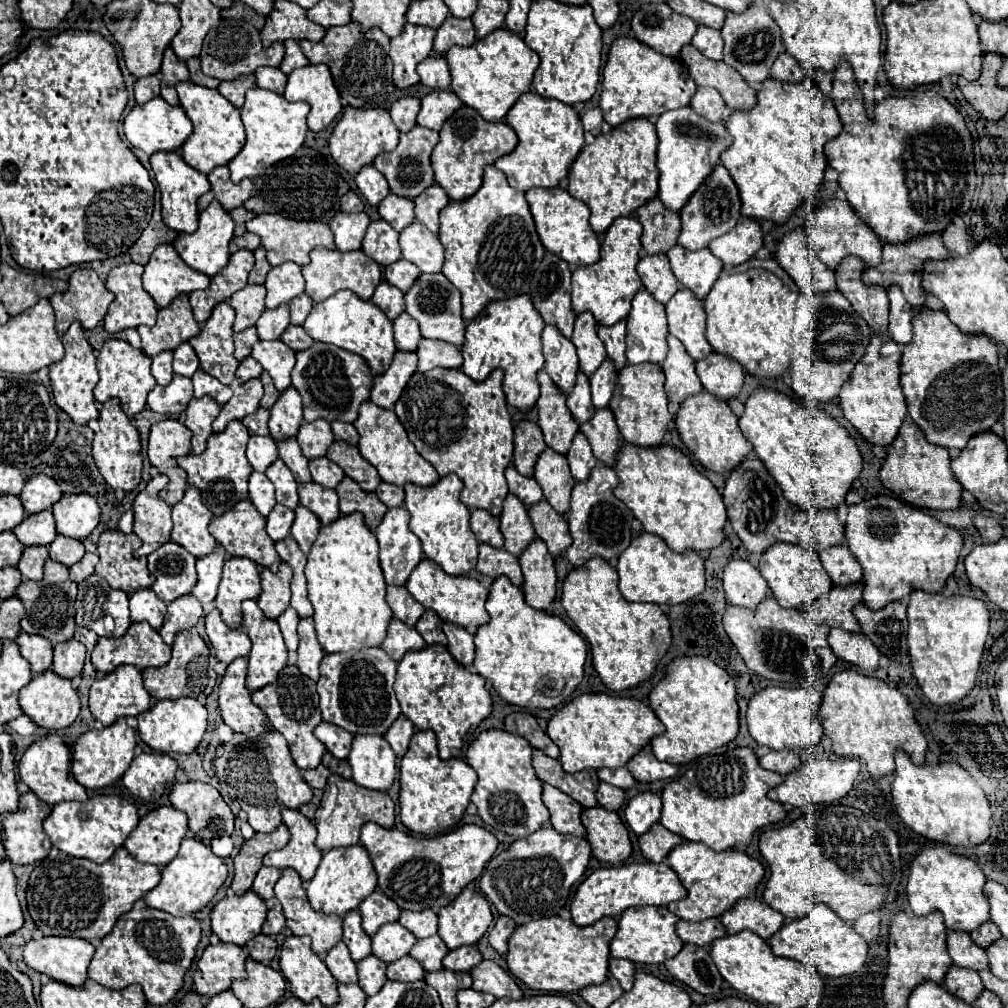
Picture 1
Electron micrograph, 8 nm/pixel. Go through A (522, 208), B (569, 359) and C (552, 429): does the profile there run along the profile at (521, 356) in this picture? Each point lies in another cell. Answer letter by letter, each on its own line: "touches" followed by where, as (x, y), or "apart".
A: touches (497, 299)
B: touches (542, 347)
C: touches (538, 385)

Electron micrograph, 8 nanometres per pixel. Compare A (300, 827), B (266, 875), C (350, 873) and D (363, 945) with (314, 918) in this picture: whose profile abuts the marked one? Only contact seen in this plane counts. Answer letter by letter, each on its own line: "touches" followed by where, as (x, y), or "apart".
A: touches (296, 872)
B: touches (275, 883)
C: touches (314, 908)
D: touches (342, 928)

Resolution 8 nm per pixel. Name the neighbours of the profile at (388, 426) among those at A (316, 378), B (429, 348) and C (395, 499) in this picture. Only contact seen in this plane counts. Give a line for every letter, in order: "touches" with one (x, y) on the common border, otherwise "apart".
A: touches (358, 409)
B: apart
C: touches (392, 482)

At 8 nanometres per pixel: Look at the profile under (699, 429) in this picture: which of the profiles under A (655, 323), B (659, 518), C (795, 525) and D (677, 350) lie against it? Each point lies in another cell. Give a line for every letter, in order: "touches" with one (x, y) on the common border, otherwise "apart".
A: apart
B: touches (689, 454)
C: touches (738, 464)
D: touches (689, 396)

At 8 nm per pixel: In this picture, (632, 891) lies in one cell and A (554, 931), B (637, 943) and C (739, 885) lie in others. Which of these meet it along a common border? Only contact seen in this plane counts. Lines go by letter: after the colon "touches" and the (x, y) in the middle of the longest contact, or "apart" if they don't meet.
A: touches (592, 922)
B: touches (641, 905)
C: touches (679, 880)

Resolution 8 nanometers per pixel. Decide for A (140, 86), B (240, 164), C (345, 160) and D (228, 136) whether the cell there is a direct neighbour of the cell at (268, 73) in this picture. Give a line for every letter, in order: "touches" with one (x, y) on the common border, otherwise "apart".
A: apart
B: touches (269, 90)
C: apart
D: apart

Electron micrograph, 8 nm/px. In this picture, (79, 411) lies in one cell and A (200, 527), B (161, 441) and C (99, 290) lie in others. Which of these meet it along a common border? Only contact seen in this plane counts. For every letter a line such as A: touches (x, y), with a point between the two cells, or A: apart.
A: apart
B: apart
C: touches (70, 324)

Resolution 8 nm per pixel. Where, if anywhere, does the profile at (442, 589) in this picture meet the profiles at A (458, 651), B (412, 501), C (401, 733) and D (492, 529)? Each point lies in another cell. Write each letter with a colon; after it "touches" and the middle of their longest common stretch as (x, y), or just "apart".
A: touches (460, 625)
B: touches (443, 568)
C: apart
D: apart

